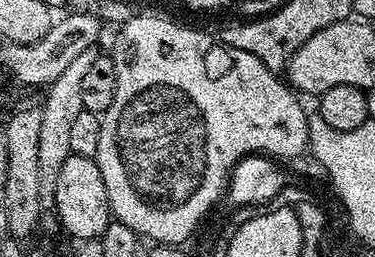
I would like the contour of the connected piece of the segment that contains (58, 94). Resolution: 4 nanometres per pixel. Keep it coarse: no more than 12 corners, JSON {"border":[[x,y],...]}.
{"border":[[87,48],[47,85],[40,108],[40,202],[55,201],[82,76],[98,55]]}

